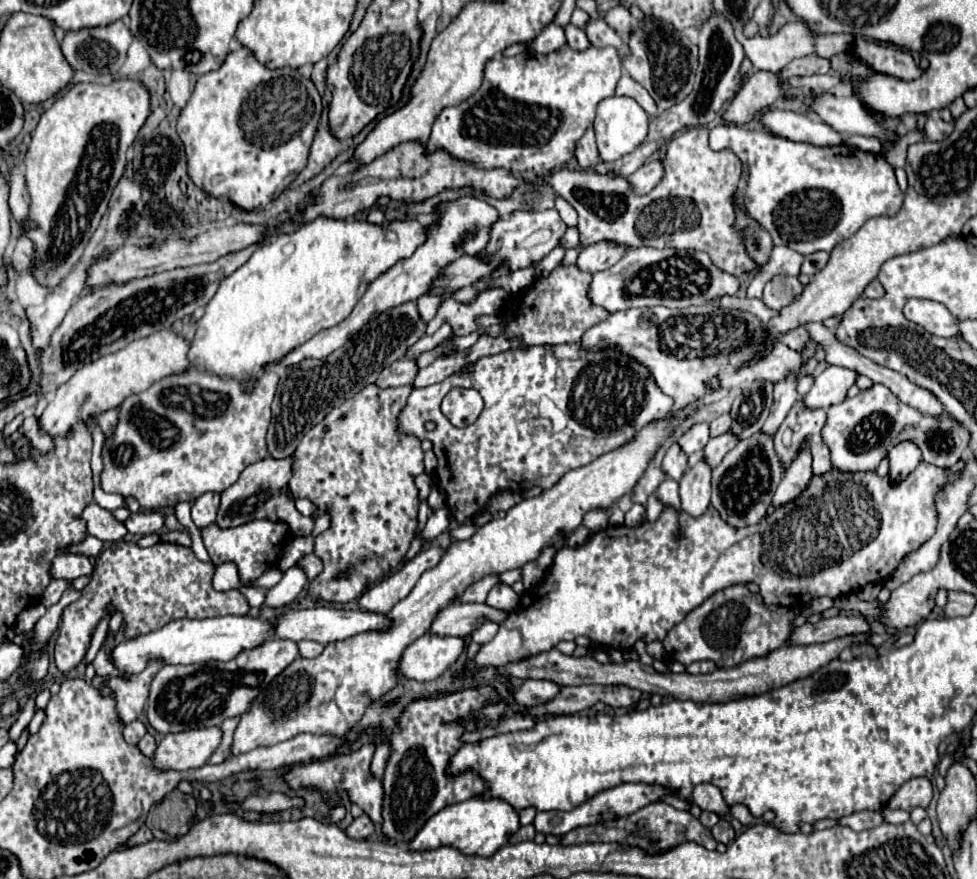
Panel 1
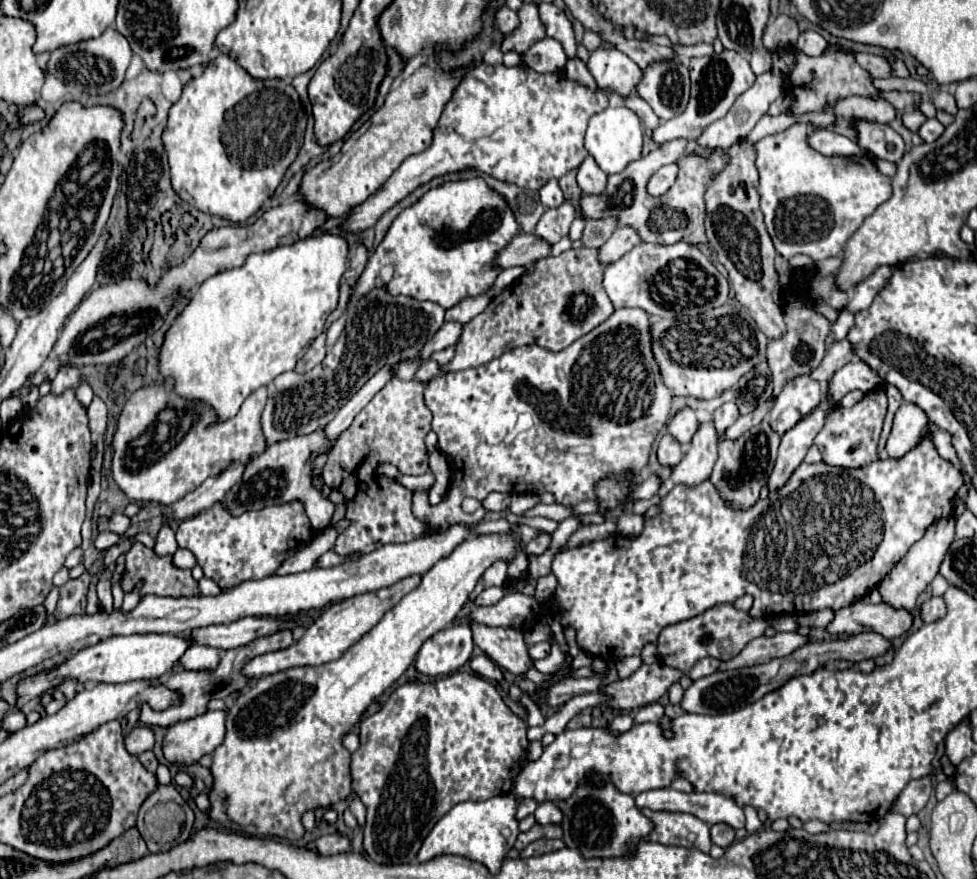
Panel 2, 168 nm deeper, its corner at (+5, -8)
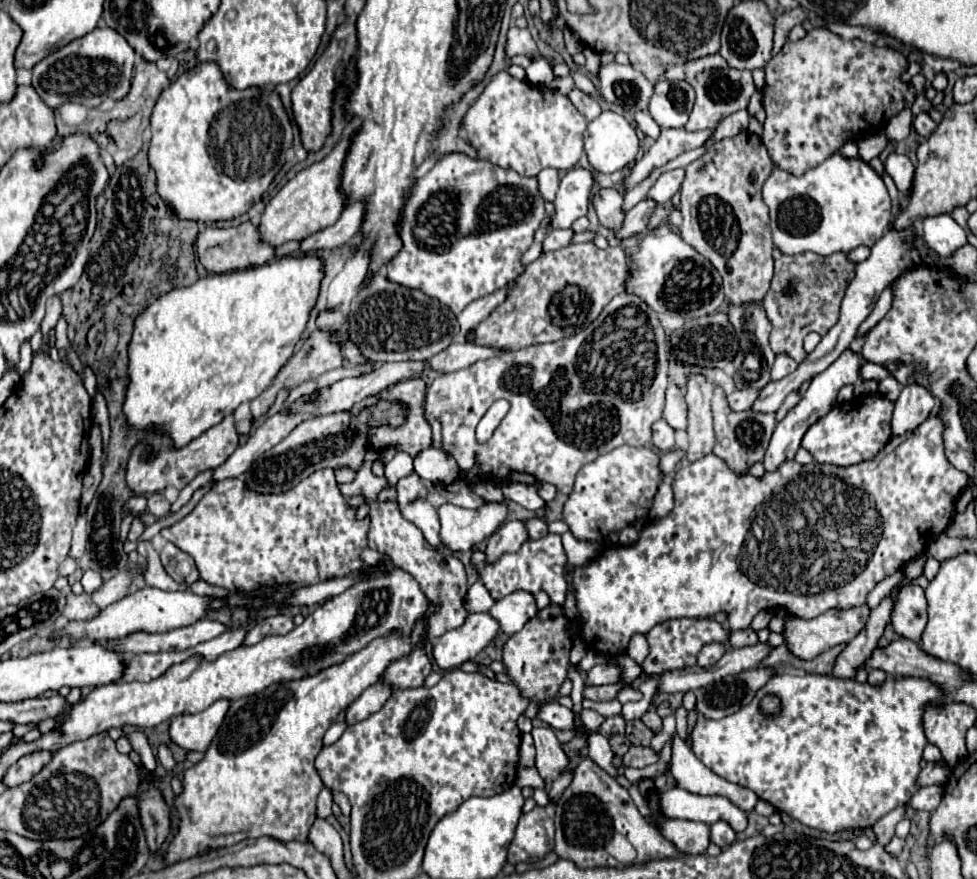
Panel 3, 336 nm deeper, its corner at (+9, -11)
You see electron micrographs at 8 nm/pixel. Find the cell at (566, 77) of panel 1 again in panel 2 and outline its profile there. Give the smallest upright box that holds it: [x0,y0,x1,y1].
[341,63,609,233]

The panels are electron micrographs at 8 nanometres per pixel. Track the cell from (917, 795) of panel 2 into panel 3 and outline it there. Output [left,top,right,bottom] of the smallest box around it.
[917,764,949,788]

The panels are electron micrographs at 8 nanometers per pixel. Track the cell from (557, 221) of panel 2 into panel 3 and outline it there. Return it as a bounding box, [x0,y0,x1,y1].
[551,168,593,230]

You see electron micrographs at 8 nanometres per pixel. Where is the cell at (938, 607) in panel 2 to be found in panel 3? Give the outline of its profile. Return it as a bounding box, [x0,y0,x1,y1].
[891,584,927,642]

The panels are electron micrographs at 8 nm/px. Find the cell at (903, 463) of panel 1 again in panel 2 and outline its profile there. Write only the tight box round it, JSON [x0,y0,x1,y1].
[887,403,931,457]

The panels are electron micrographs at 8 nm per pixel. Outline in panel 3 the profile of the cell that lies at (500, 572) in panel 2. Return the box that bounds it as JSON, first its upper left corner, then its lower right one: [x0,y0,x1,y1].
[485,520,527,564]

